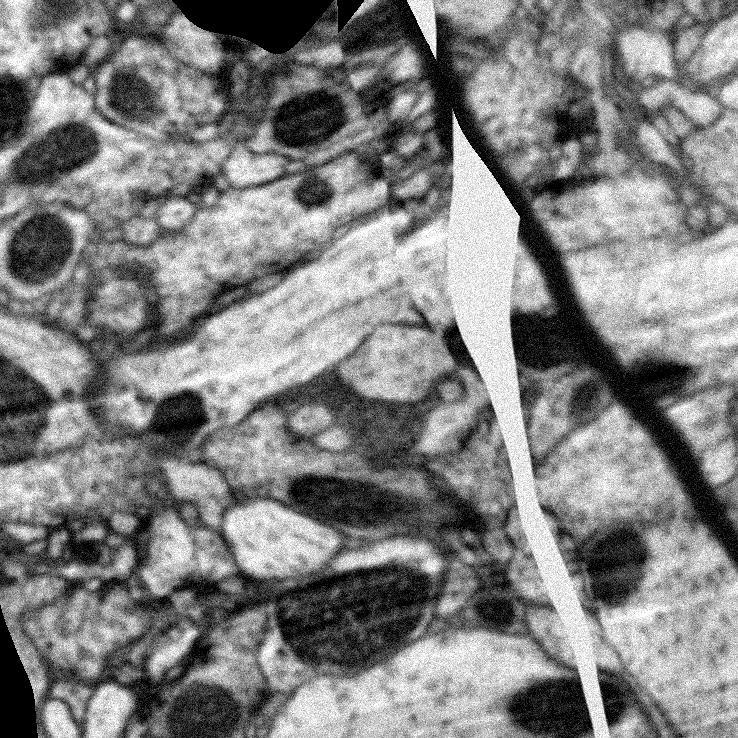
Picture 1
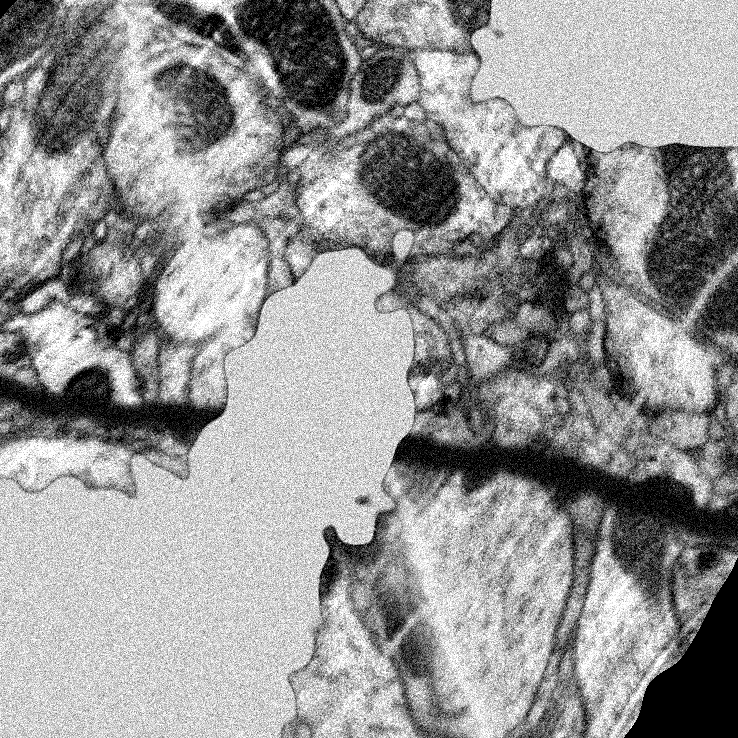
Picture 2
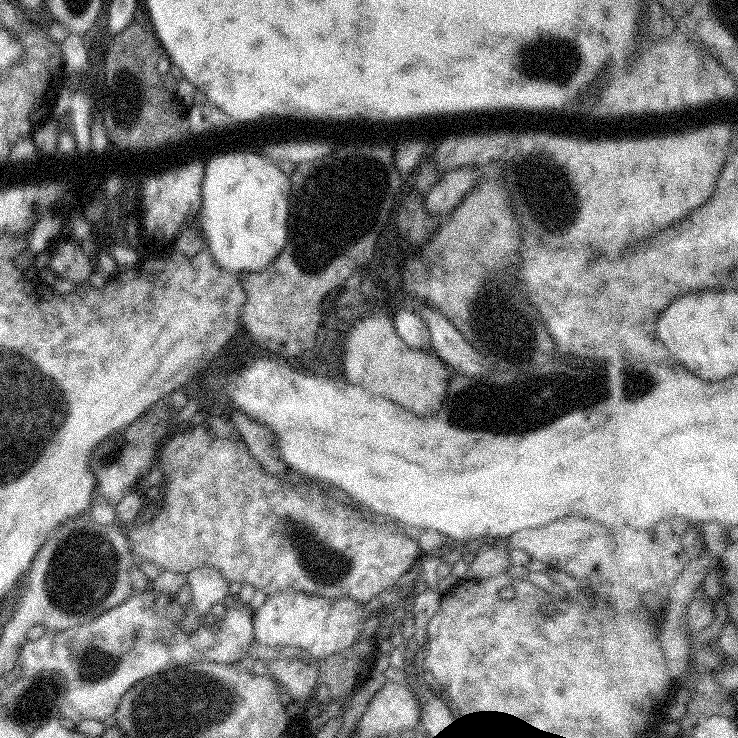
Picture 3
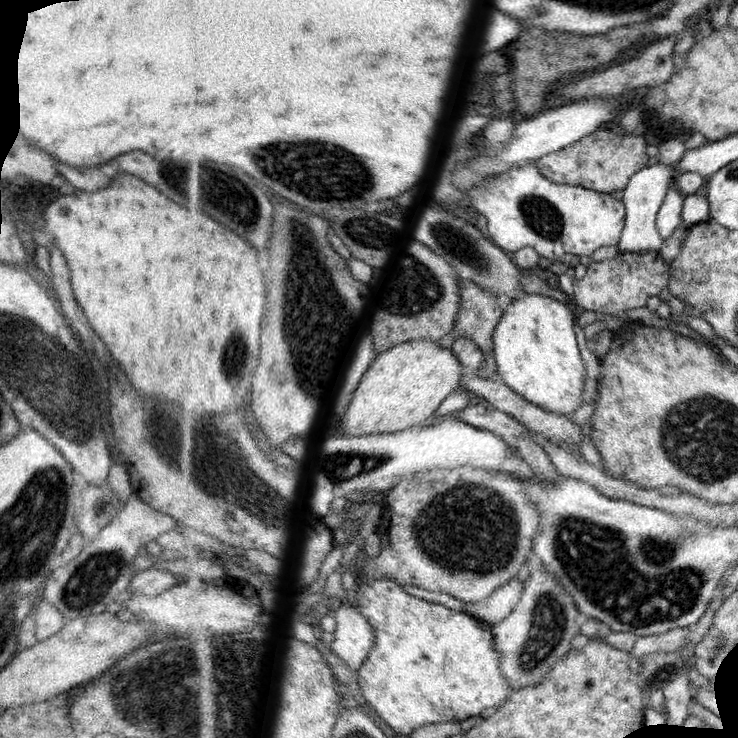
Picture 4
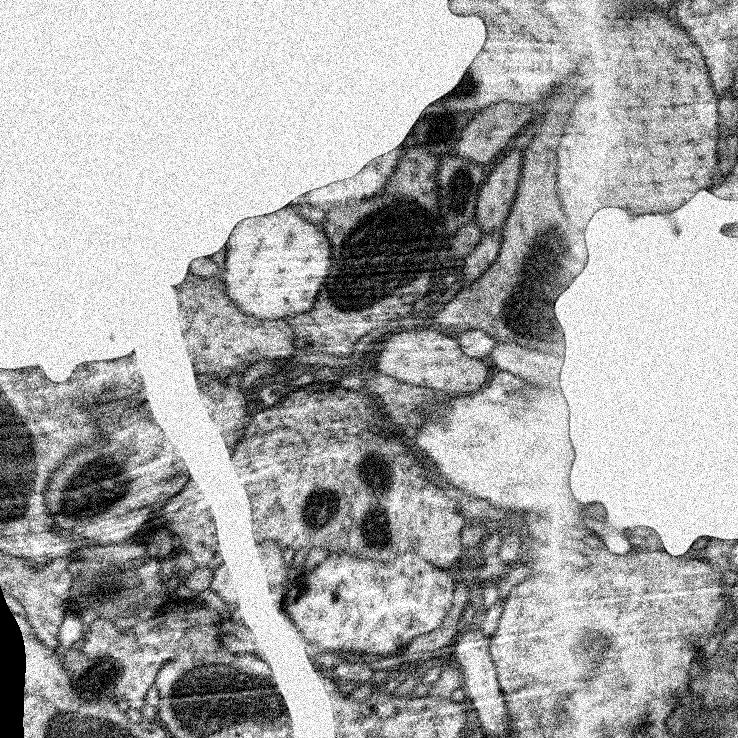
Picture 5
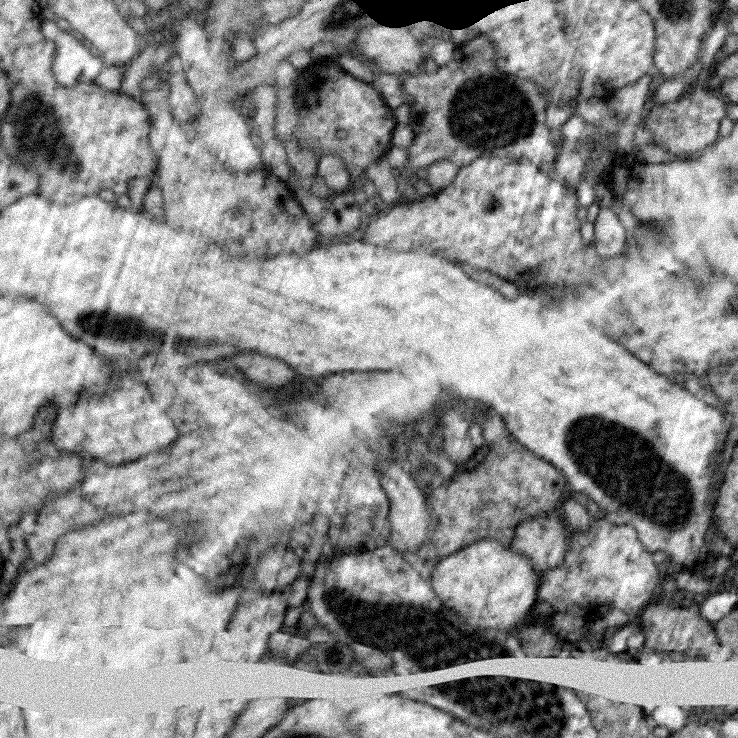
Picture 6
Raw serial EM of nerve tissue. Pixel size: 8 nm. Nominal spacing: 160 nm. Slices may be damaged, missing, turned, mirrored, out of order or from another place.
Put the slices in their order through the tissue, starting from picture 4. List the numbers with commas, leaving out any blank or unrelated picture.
4, 2, 5, 3, 1, 6

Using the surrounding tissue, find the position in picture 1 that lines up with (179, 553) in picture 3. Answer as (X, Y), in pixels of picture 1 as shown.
(147, 248)

